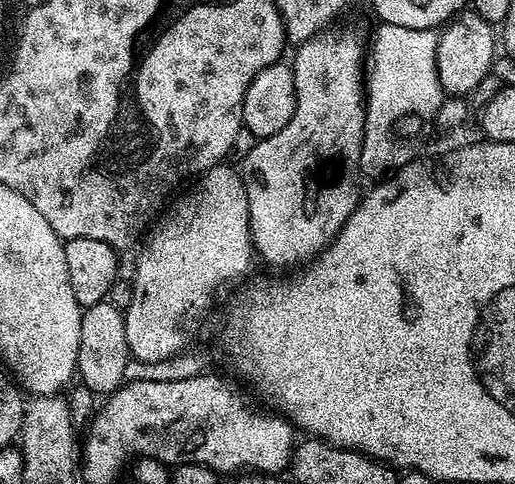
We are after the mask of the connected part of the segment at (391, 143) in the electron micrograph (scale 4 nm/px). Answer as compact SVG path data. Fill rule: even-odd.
M383 23L378 27L374 42L371 45L369 42L368 60L364 65L366 131L361 160L366 161L372 172L385 174L402 169L416 156L415 150L410 150L406 141L396 135L396 123L410 113L423 119L433 118L441 107L444 90L437 73L439 34L434 29L409 29Z

